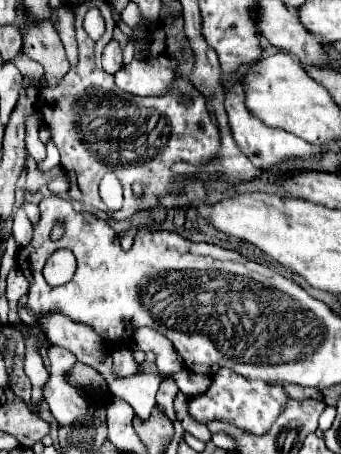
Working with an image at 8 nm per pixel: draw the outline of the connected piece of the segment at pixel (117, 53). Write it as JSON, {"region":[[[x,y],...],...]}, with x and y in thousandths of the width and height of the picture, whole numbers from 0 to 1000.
{"region":[[[326,86],[302,108],[302,152],[314,161],[343,161],[355,139],[361,139],[361,108],[337,86]]]}

